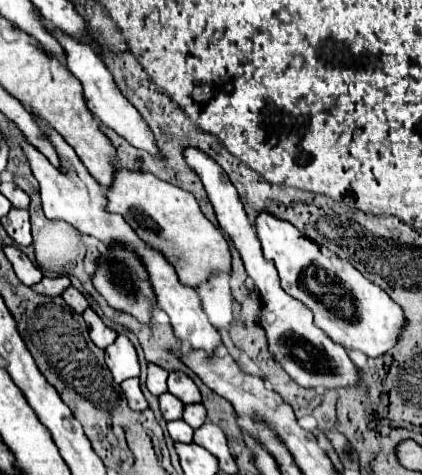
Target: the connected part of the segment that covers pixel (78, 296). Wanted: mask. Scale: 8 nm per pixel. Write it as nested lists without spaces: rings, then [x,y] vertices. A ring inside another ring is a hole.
[[[73,285],[67,287],[67,291],[63,291],[61,297],[67,301],[67,305],[69,305],[75,313],[83,313],[83,311],[87,309],[87,299],[85,299],[83,293],[79,293]]]

